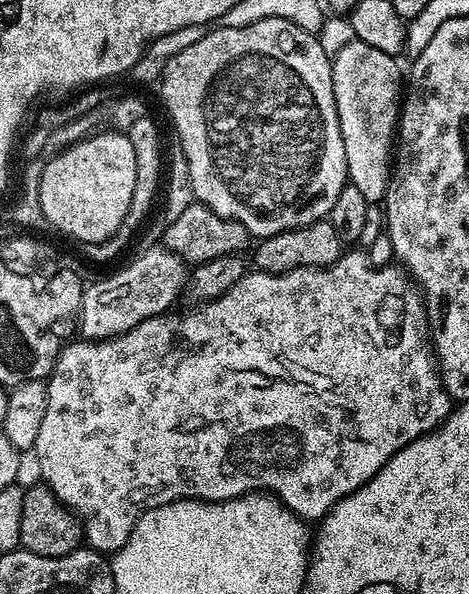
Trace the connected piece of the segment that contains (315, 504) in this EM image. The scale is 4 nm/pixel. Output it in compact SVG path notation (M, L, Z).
M347 251L335 264L329 264L326 268L297 268L284 274L250 270L240 278L240 282L236 282L236 286L232 286L232 290L228 290L220 298L205 301L201 306L198 306L195 312L190 312L187 316L165 314L150 317L136 325L134 329L128 330L122 336L112 336L109 340L78 338L73 342L67 343L66 347L58 355L58 362L54 367L54 371L50 373L45 381L45 386L48 390L48 410L44 414L44 426L40 426L36 453L38 452L38 464L42 467L42 476L46 479L43 480L45 487L49 488L53 492L54 497L57 500L61 500L81 520L84 529L84 540L89 547L103 554L119 552L128 542L128 538L132 534L134 527L138 525L140 517L149 508L159 508L177 500L231 500L237 496L246 496L250 492L268 492L271 496L277 496L283 506L295 512L300 519L307 522L321 521L322 517L330 513L345 496L352 495L356 490L360 490L360 486L367 484L381 470L384 462L388 462L388 458L392 458L392 454L396 454L404 446L408 446L408 442L412 442L416 438L434 431L438 425L446 421L447 416L452 411L452 401L450 395L446 392L446 387L442 385L436 357L432 351L428 335L428 321L426 319L426 301L422 299L419 285L415 284L413 279L401 267L377 268L376 265L370 264L369 258L366 257L369 255L365 251L355 251Z

